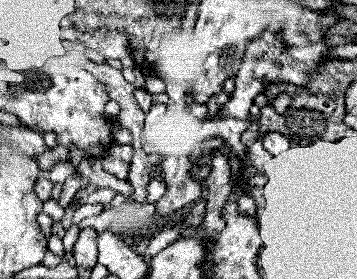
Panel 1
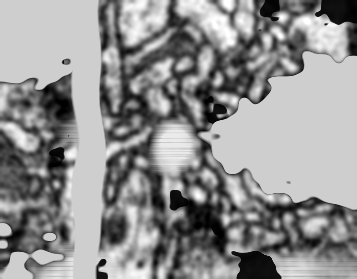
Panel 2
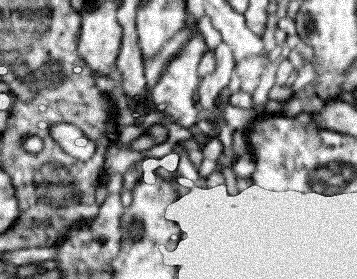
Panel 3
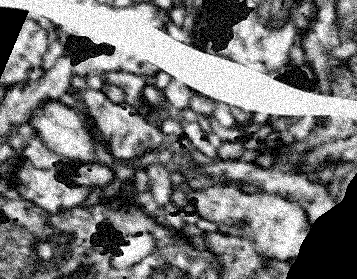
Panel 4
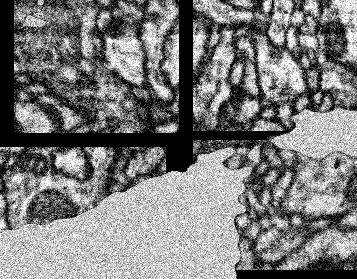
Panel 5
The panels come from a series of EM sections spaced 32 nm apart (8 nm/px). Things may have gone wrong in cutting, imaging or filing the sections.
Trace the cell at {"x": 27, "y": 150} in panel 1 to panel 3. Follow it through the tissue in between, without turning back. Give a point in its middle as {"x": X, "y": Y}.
{"x": 338, "y": 116}

